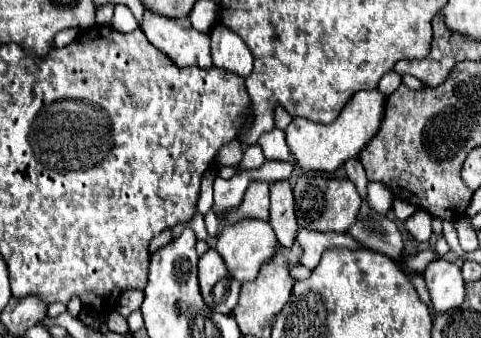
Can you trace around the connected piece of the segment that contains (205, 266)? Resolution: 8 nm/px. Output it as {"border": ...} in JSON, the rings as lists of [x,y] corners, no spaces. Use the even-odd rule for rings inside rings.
{"border":[[[208,249],[202,257],[200,257],[200,263],[198,263],[198,281],[200,281],[200,293],[204,297],[204,303],[214,311],[218,313],[230,313],[230,309],[224,309],[228,307],[226,303],[226,297],[230,299],[230,287],[226,289],[224,293],[224,299],[214,299],[214,287],[220,283],[220,281],[228,281],[228,271],[226,271],[226,265],[222,261],[222,257],[218,255],[216,249]]]}

